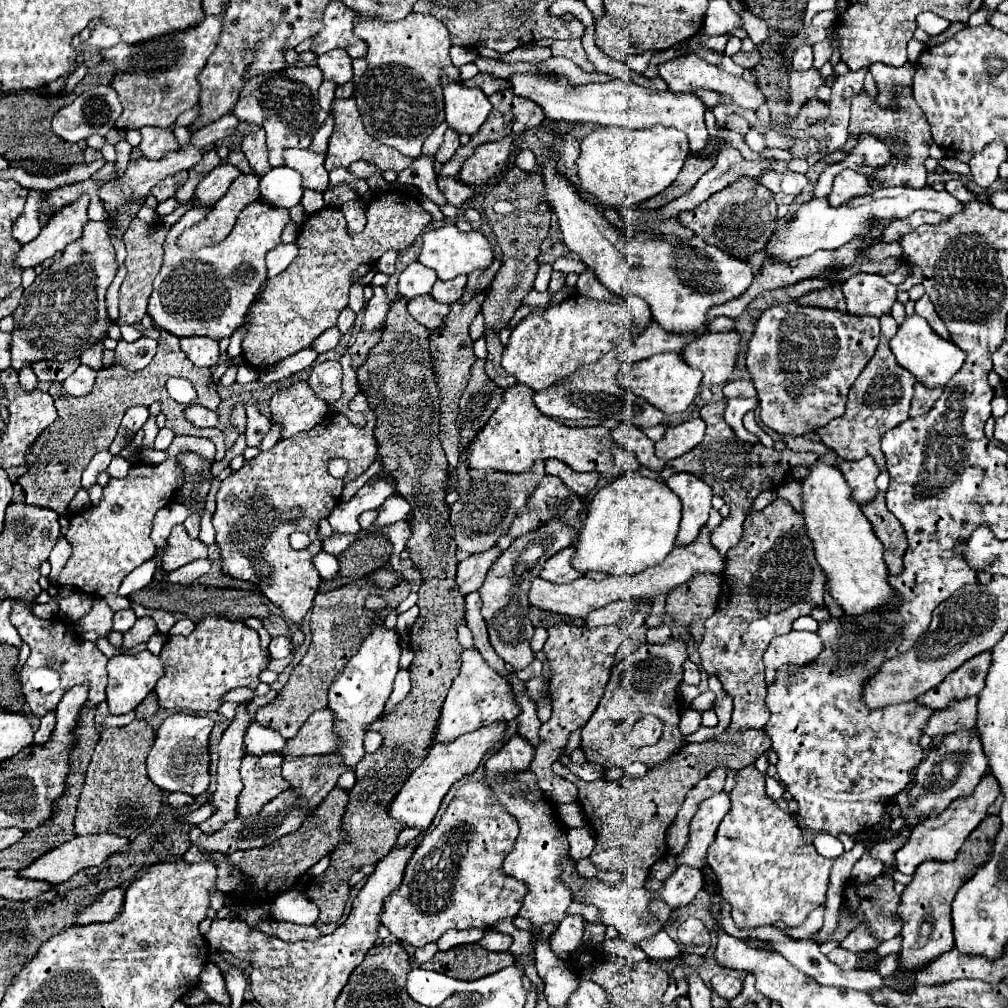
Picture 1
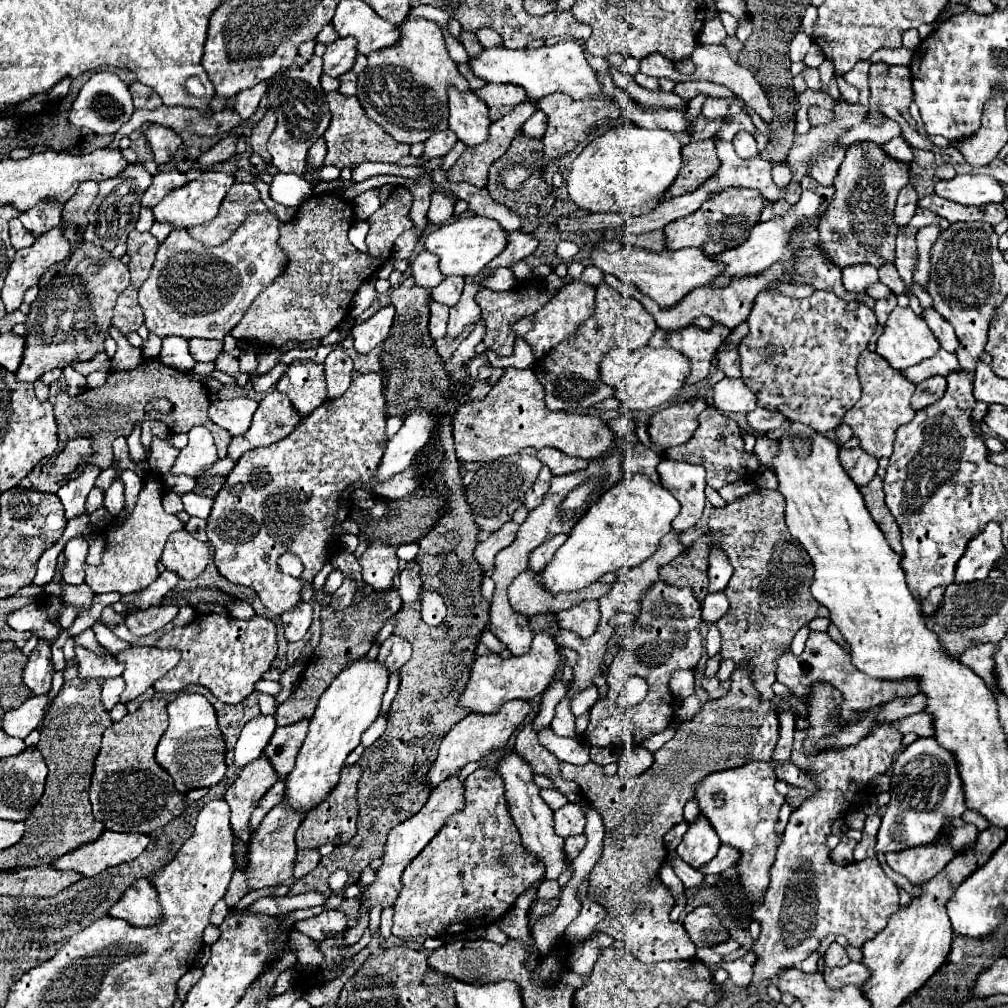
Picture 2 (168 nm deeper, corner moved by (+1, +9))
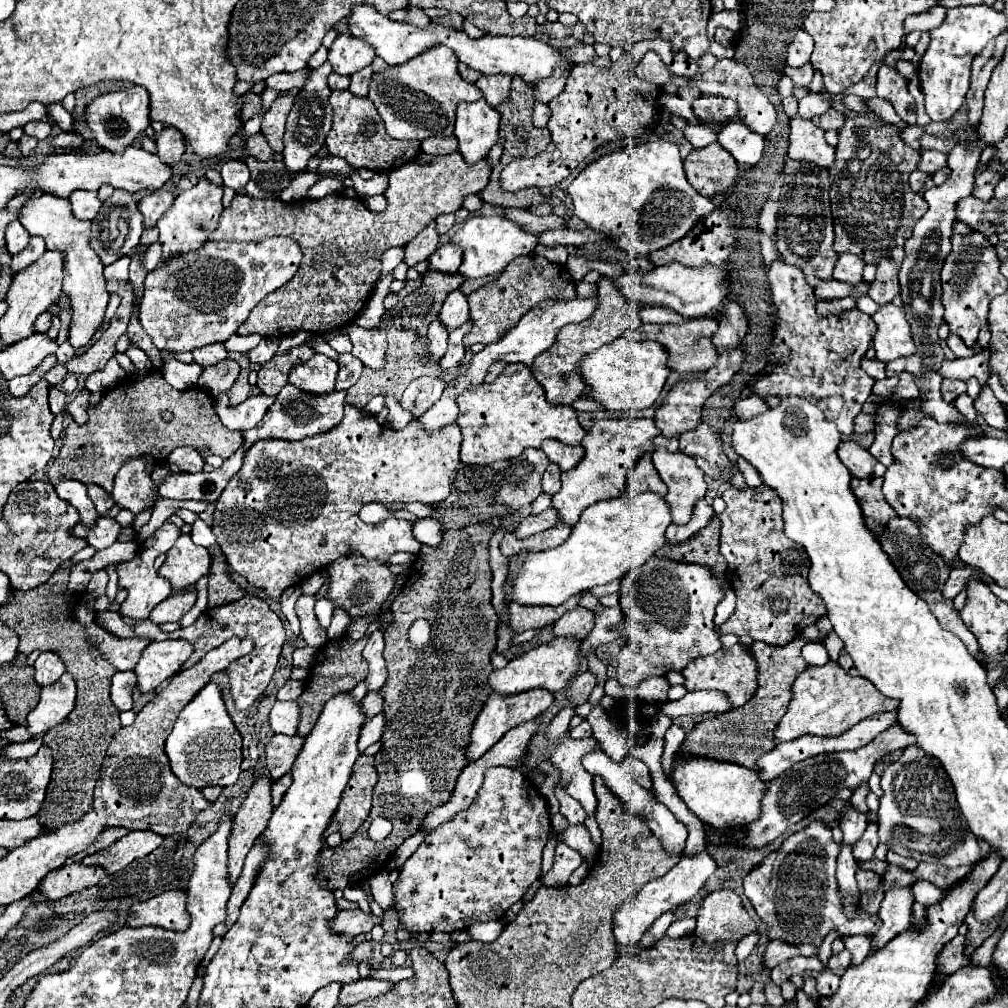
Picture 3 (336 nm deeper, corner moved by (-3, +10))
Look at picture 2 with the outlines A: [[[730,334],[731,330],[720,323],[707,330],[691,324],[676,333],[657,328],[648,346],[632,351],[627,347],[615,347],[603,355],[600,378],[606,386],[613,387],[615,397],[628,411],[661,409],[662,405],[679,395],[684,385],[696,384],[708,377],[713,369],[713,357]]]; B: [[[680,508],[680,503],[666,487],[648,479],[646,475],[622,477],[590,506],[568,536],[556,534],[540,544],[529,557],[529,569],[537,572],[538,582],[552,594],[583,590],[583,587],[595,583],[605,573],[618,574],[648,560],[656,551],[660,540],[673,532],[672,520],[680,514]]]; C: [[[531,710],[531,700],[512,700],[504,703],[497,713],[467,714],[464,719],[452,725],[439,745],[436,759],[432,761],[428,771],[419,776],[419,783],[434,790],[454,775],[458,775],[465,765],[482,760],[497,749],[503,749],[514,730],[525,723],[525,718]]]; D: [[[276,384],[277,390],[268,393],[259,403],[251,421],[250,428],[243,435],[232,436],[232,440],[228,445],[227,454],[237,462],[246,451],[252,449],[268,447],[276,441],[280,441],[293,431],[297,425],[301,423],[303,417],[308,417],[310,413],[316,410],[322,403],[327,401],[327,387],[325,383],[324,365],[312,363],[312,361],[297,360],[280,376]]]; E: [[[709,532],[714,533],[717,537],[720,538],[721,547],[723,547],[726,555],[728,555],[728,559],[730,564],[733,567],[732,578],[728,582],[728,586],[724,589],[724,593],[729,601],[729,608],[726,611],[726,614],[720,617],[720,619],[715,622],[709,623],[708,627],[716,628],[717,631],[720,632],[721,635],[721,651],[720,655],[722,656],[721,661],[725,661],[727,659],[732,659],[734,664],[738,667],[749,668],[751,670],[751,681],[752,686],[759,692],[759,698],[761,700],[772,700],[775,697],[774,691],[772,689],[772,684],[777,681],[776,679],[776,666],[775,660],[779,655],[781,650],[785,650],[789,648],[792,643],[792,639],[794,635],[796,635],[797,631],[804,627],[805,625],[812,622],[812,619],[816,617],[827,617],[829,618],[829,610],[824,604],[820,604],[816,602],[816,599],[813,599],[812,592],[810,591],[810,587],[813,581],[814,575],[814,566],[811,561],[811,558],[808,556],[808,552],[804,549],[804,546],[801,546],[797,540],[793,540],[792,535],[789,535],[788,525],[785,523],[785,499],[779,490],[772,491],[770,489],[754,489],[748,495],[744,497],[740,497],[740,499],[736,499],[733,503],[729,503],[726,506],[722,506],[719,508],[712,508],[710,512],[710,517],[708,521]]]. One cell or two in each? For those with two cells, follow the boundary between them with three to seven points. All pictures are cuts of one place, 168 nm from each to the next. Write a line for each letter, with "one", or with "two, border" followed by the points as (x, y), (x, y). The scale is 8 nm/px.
A: two, border (648, 346), (667, 346), (681, 352), (690, 364), (687, 383)
B: two, border (567, 536), (544, 568), (537, 572)
C: one
D: two, border (277, 390), (283, 392), (288, 397), (293, 409), (302, 418)
E: one

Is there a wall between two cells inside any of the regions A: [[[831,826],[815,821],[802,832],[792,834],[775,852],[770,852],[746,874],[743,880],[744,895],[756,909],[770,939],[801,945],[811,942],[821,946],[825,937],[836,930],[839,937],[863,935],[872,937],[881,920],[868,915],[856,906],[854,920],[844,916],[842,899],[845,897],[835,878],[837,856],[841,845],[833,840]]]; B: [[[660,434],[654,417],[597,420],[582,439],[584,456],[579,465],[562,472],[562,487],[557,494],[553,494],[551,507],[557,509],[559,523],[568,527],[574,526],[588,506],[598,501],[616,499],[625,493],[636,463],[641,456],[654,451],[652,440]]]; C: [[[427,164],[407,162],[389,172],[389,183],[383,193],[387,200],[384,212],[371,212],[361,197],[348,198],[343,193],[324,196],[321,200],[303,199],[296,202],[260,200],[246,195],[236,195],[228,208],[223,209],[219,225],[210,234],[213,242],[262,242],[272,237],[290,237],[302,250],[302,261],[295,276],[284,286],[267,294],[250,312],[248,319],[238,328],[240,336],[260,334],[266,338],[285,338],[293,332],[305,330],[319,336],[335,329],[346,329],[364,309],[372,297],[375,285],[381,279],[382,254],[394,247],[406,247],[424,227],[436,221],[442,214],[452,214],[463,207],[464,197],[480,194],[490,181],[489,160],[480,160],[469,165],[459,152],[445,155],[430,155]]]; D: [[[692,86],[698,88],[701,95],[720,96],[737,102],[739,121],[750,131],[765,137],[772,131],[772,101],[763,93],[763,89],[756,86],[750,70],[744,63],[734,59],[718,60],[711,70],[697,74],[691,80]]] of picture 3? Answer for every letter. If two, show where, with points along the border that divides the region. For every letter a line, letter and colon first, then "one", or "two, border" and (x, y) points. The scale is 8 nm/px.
A: one
B: one
C: one
D: one

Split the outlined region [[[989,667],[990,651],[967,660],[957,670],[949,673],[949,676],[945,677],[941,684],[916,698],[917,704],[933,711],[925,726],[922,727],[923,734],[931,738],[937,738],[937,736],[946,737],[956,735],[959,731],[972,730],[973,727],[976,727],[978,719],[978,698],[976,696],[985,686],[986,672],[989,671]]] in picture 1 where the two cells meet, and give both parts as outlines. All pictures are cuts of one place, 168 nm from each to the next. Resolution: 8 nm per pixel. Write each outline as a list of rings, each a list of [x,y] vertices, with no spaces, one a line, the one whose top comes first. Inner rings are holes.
[[[990,651],[967,660],[949,673],[935,688],[916,698],[917,704],[930,711],[944,711],[953,702],[976,697],[985,686],[986,672],[990,667]]]
[[[976,697],[953,702],[944,711],[933,711],[922,727],[923,734],[931,738],[956,735],[959,731],[972,730],[977,725],[978,709]]]

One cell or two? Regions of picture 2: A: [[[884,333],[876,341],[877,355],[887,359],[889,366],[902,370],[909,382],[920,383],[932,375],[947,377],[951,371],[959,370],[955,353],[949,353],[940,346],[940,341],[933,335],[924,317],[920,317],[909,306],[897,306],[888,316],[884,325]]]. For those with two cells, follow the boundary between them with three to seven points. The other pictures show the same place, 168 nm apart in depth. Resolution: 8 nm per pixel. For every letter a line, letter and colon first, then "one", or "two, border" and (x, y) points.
A: two, border (941, 349), (930, 358), (925, 358), (902, 370)

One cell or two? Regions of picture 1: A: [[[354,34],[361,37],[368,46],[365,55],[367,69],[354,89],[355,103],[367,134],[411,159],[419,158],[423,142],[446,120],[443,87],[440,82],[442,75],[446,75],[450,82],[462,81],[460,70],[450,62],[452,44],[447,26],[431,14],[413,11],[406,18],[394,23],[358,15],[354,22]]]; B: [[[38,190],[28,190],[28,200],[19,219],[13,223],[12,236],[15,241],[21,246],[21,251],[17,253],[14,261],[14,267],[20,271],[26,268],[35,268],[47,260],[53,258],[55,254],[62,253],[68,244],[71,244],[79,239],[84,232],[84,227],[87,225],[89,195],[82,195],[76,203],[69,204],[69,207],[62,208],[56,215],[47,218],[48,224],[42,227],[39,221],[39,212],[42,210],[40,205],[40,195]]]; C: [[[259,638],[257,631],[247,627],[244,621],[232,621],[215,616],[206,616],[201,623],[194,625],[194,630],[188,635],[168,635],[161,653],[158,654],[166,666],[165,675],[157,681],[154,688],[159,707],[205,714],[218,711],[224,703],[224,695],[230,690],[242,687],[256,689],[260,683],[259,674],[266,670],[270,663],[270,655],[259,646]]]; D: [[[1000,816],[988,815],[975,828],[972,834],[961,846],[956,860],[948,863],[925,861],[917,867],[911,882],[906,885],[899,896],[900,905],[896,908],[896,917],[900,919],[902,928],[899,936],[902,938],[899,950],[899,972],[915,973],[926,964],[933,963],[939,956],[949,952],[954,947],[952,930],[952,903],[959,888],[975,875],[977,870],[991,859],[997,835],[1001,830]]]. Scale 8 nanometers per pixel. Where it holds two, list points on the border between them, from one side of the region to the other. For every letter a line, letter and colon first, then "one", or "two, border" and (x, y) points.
A: one
B: two, border (42, 227), (30, 242), (24, 243), (21, 246)
C: one
D: one

